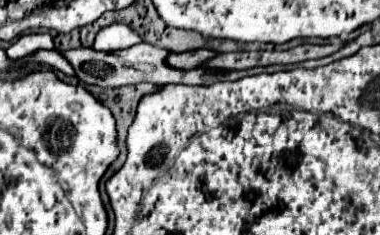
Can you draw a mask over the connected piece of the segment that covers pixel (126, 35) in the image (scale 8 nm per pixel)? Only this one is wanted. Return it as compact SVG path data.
M113 23L109 27L103 27L97 33L97 39L93 41L91 47L95 47L97 51L119 51L119 49L127 49L133 47L137 43L141 43L143 39L137 35L137 31L133 31L131 27L125 27L123 23Z

